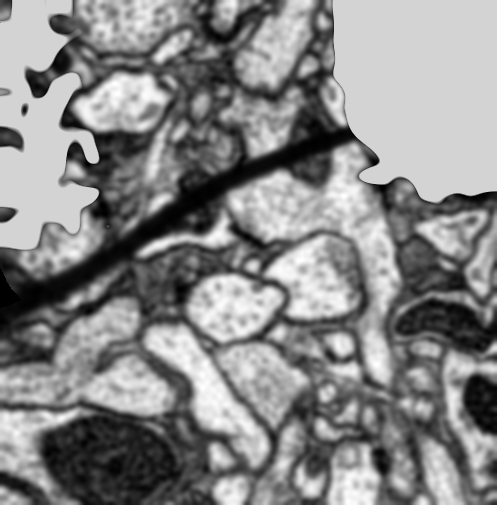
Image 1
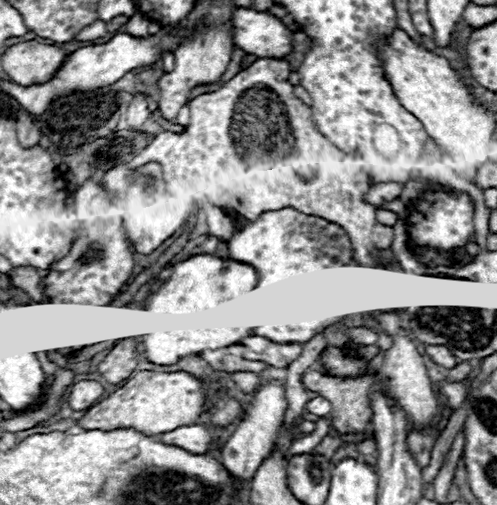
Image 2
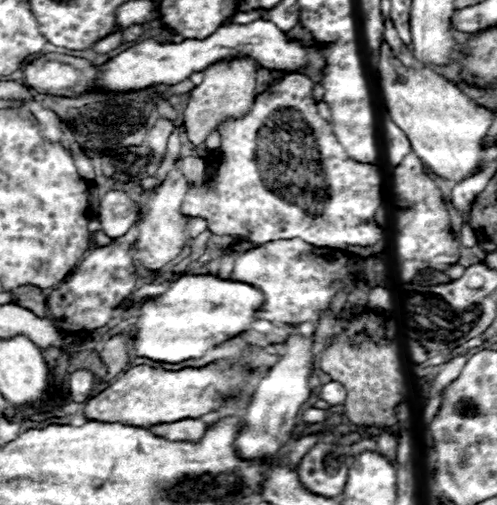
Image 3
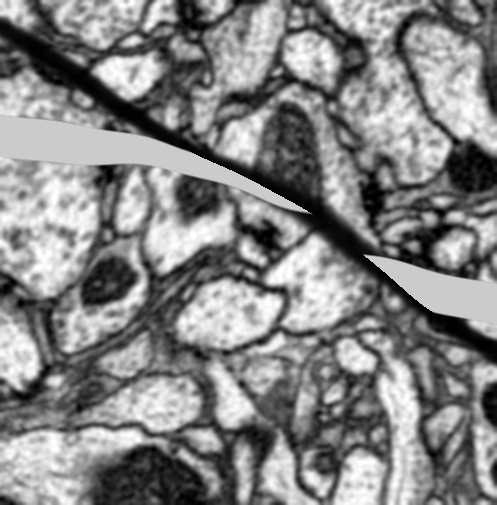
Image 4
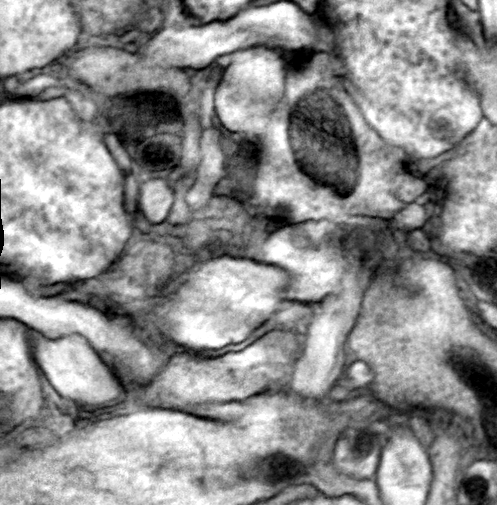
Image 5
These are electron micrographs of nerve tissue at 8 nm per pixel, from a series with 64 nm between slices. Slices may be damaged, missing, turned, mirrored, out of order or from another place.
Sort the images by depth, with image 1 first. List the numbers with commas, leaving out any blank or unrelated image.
1, 4, 2, 3, 5

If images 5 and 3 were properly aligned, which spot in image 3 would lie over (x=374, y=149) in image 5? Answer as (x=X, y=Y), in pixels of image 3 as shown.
(x=346, y=173)

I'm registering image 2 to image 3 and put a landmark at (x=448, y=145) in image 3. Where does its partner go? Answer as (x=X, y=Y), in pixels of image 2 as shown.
(x=464, y=137)

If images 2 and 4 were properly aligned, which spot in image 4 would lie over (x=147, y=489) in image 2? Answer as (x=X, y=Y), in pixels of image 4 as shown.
(x=151, y=488)

